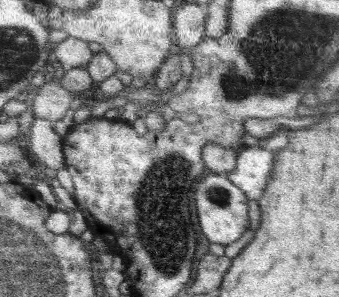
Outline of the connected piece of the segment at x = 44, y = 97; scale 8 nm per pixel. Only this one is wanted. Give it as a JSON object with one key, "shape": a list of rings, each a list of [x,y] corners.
{"shape":[[[50,80],[36,92],[37,96],[32,107],[35,117],[50,119],[53,122],[62,121],[62,117],[70,108],[72,95],[62,88],[62,84]]]}

